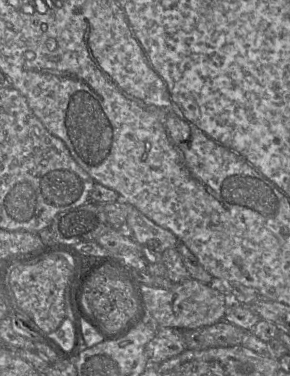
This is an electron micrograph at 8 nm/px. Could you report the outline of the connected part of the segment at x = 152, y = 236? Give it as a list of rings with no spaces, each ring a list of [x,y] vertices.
[[[137,208],[127,216],[126,223],[133,232],[133,239],[143,247],[163,253],[167,249],[176,248],[179,239],[170,230],[165,229],[146,217]]]

